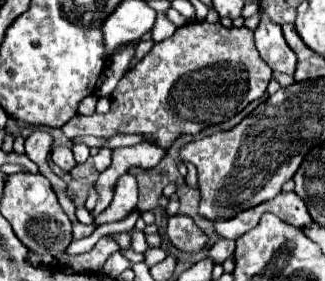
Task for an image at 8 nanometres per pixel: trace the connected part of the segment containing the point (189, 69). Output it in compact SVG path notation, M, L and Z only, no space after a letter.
M191 23L183 25L175 31L173 37L155 43L153 49L133 67L129 69L115 91L111 93L111 111L107 115L75 115L71 121L63 125L63 133L69 139L79 135L99 135L111 137L117 133L143 133L151 141L163 141L163 149L169 149L171 141L181 133L197 135L201 129L223 123L247 107L251 101L259 99L267 91L267 83L271 81L271 67L259 59L259 51L253 43L253 31L247 27L225 29L221 23Z

